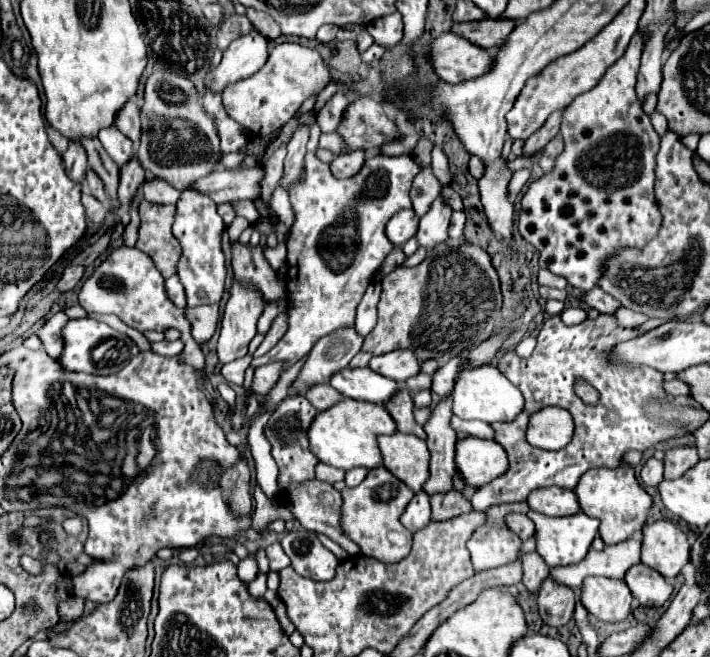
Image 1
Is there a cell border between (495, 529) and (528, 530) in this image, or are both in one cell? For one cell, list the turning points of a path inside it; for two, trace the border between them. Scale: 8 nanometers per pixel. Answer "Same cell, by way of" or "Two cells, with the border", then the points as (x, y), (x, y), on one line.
Two cells, with the border (523, 541), (520, 540), (517, 534), (507, 529), (504, 520), (511, 513), (527, 514)

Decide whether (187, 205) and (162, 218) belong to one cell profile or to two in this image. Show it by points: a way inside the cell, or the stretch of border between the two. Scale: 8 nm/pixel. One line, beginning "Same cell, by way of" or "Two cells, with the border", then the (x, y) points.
Two cells, with the border (175, 204), (176, 216), (174, 216), (172, 224), (172, 234), (178, 239), (182, 248), (181, 258), (178, 260), (178, 264), (176, 264), (175, 275)

